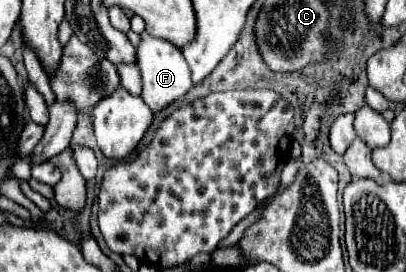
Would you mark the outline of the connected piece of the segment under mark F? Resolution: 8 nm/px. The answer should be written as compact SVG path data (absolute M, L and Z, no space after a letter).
M146 31L140 33L140 43L136 47L136 65L142 75L142 97L152 111L164 109L166 105L188 93L188 89L192 87L190 69L188 63L184 61L182 51L176 49L176 45L172 45L170 41L152 37Z

